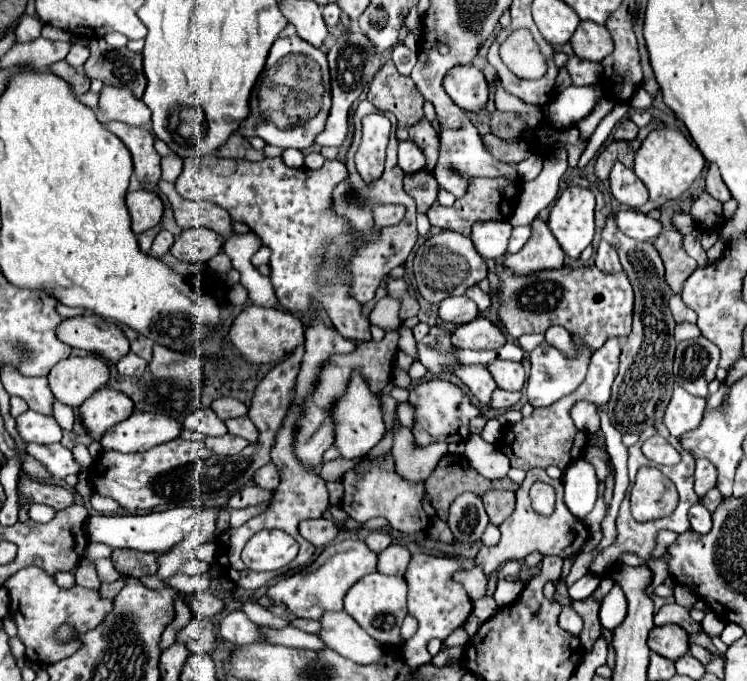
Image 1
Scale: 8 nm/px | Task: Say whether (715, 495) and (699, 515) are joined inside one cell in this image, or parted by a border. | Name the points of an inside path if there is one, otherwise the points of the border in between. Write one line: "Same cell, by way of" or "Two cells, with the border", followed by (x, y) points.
Two cells, with the border (700, 501), (705, 505), (705, 508), (707, 508), (707, 510), (709, 510), (709, 512), (712, 513)

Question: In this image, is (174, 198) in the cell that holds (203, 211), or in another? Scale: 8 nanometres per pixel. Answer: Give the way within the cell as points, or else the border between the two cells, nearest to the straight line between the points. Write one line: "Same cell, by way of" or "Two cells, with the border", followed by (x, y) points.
Same cell, by way of (187, 206)

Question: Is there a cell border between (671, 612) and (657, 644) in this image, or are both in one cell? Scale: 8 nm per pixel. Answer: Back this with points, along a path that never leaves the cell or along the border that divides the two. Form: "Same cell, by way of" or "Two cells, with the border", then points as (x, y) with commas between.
Two cells, with the border (654, 625), (664, 626), (665, 624), (677, 624), (677, 626), (681, 626), (681, 628), (683, 628), (683, 630), (686, 630), (692, 637)

